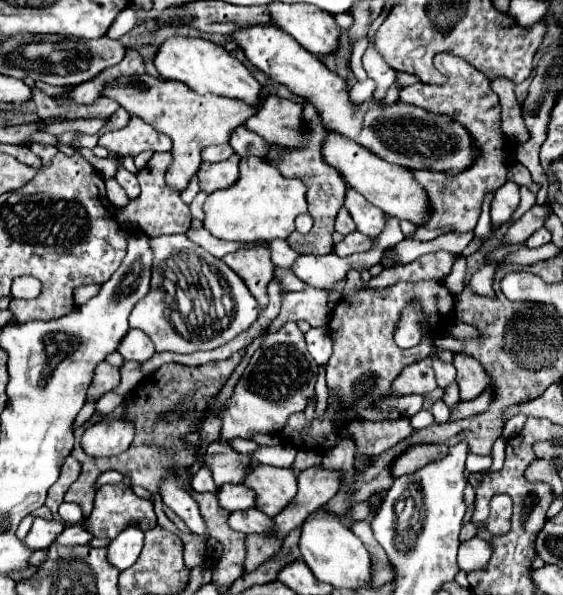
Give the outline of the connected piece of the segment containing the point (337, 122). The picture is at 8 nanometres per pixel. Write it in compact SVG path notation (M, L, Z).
M245 27L233 37L257 69L267 73L273 81L285 85L291 93L303 97L305 103L317 107L321 123L327 131L339 131L339 135L355 139L355 143L367 147L375 155L381 155L381 159L403 165L411 171L451 173L465 171L465 167L477 159L477 151L473 151L473 137L469 131L465 131L465 127L461 127L461 123L449 119L449 115L431 113L401 101L383 107L383 101L377 101L375 97L355 105L349 97L351 87L345 83L345 79L329 71L317 55L305 51L285 31L277 27Z

